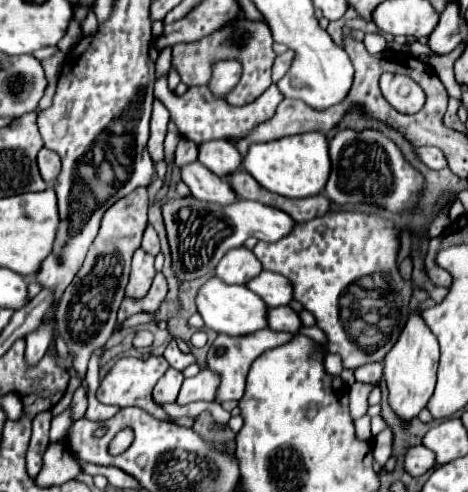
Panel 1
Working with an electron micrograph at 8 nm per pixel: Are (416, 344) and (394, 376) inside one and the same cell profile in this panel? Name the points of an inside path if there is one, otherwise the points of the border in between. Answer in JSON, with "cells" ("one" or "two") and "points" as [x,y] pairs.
{"cells":"one","points":[[408,361]]}

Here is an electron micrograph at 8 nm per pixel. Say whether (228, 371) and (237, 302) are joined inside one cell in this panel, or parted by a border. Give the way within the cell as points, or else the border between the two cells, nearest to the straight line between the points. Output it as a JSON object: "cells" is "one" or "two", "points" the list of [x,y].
{"cells":"two","points":[[216,334],[222,333],[230,336],[250,335],[255,334],[255,331],[265,330],[266,328],[268,328]]}

